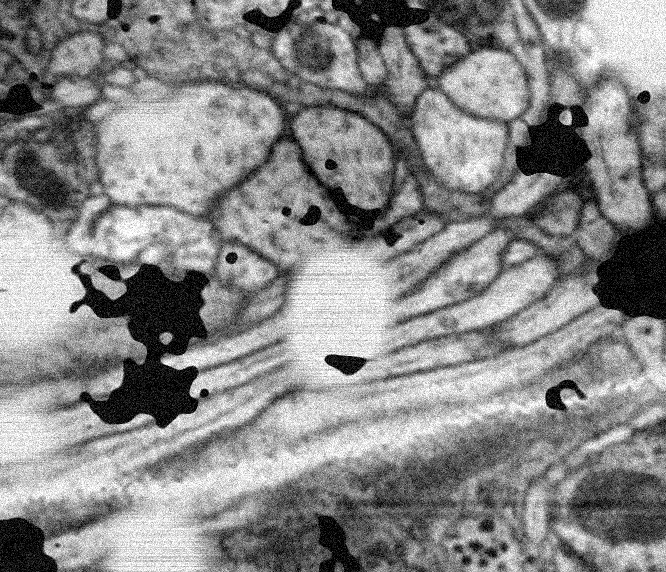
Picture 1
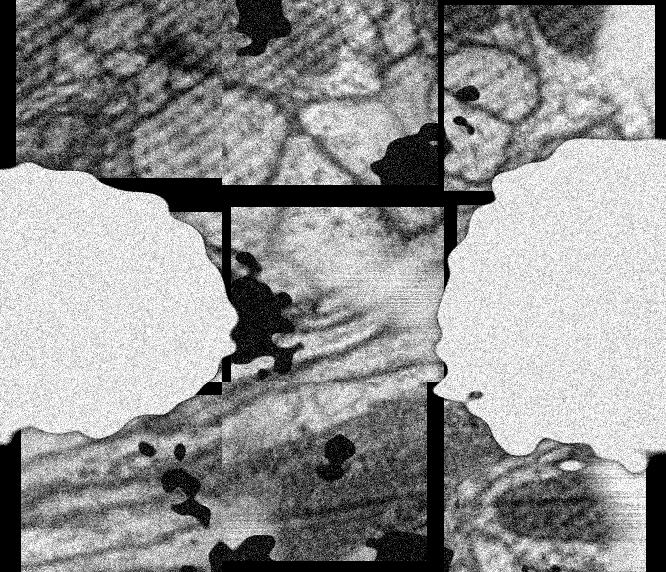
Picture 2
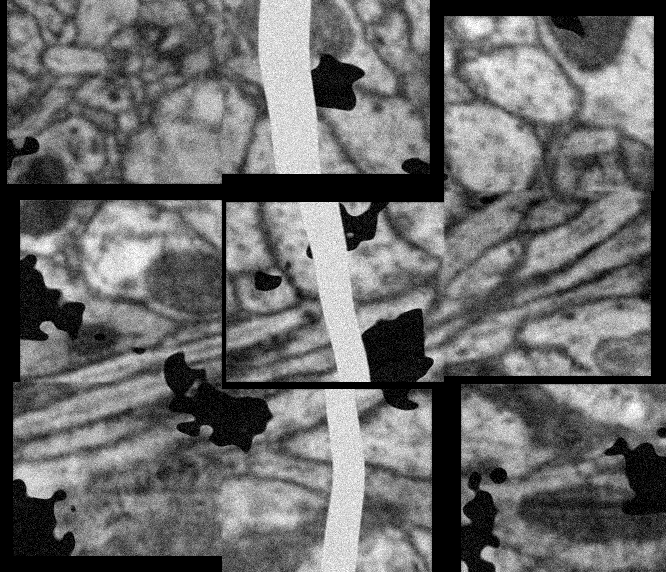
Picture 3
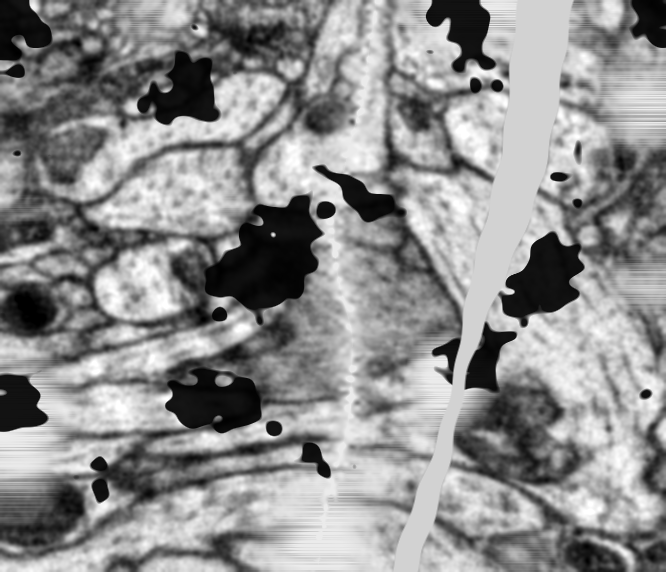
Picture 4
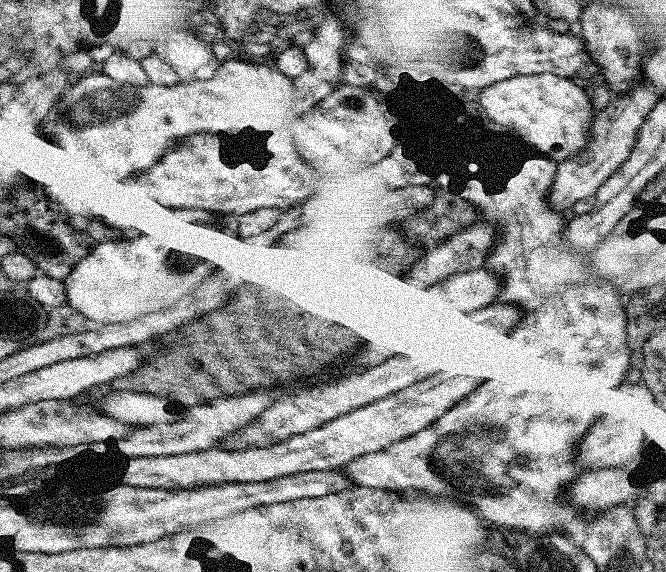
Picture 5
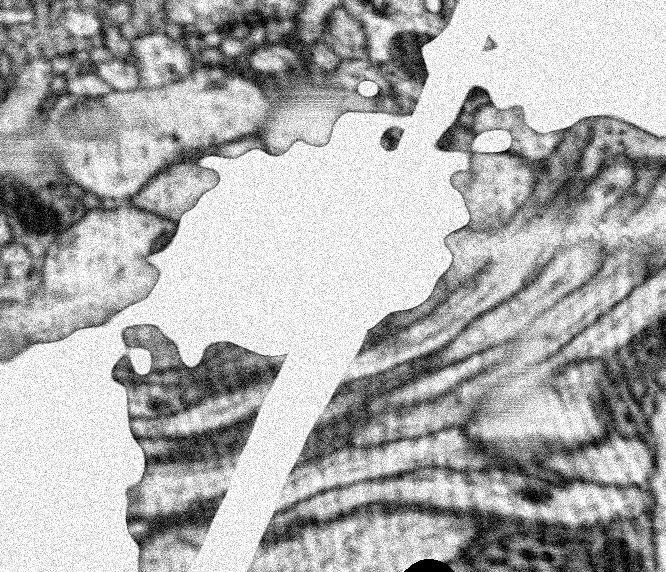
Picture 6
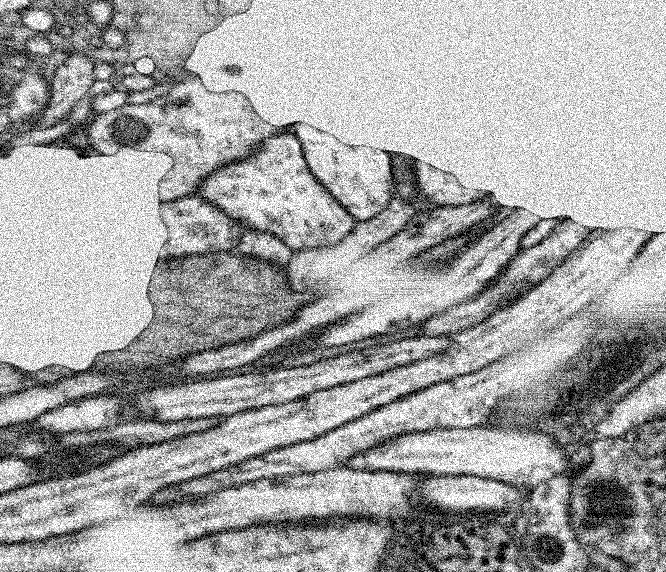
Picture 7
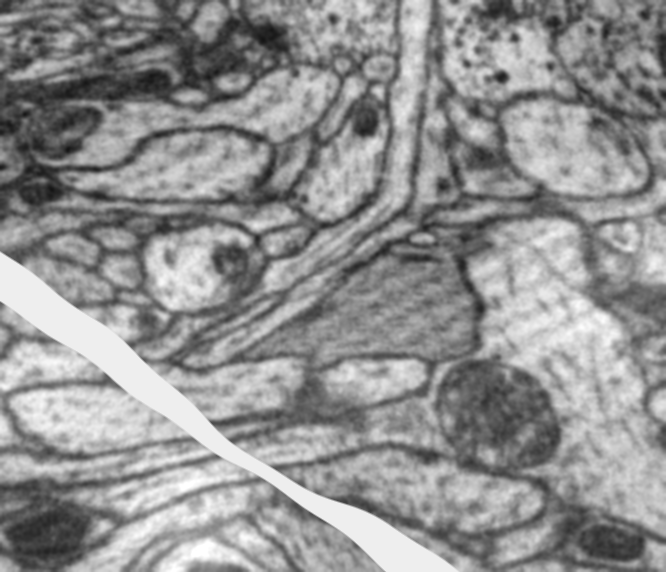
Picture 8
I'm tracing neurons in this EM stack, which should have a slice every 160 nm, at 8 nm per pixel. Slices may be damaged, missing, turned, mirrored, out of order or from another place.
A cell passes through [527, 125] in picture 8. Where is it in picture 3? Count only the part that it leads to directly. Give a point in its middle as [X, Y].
[525, 81]

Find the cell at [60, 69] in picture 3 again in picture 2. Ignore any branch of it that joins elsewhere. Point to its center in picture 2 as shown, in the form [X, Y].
[123, 64]

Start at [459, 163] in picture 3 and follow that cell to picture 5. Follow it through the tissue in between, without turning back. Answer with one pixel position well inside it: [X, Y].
[509, 445]

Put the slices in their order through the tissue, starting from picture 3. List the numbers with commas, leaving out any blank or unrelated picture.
3, 2, 1, 7, 6, 5, 4, 8

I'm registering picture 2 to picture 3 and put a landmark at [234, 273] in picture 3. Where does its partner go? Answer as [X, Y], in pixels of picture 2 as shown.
[266, 276]

